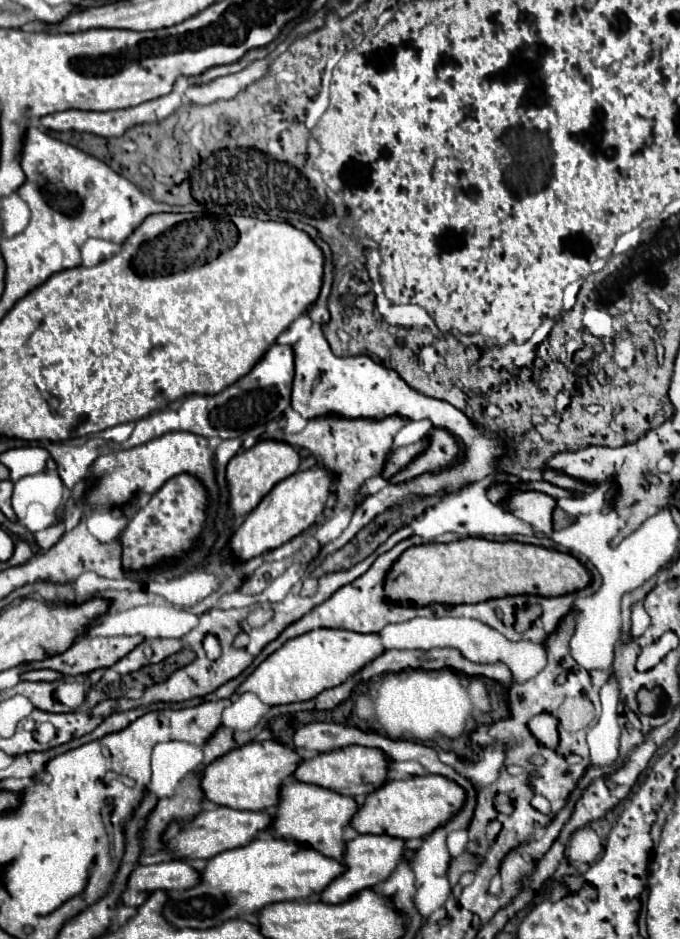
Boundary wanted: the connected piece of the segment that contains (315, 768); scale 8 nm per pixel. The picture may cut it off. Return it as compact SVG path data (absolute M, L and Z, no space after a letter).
M347 746L335 752L327 752L327 754L303 760L293 776L301 782L317 784L345 796L367 796L379 790L387 782L387 772L389 772L389 758L385 756L383 750L365 748L365 746Z

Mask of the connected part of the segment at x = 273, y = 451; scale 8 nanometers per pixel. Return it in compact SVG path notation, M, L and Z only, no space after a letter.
M261 440L249 450L241 450L227 464L227 482L231 490L231 508L235 514L249 514L275 484L295 474L301 466L301 454L287 442L281 440Z

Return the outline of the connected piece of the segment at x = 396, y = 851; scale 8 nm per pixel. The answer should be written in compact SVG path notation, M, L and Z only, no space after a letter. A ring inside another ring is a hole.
M365 834L365 836L359 836L355 840L349 840L345 844L345 860L343 860L347 864L347 870L345 870L345 874L335 878L323 890L321 900L329 902L329 904L339 904L339 902L351 900L357 892L361 892L365 888L371 888L379 882L385 882L395 872L399 862L405 858L405 850L407 850L405 840L393 838L393 836L387 836L387 834L381 834L381 836Z

